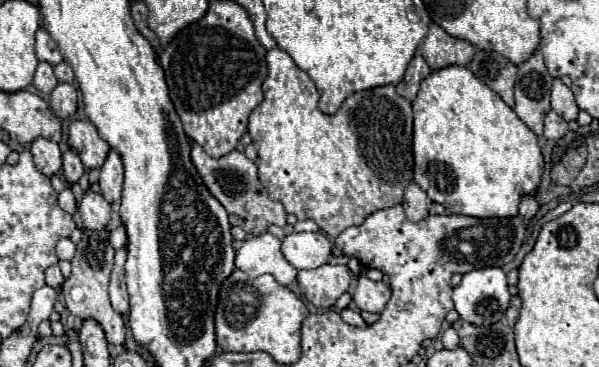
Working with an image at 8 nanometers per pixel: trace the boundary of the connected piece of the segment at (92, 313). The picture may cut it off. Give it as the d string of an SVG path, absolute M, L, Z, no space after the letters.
M84 230L82 240L76 244L76 256L72 258L72 276L64 282L62 294L66 308L78 316L78 318L94 318L106 332L106 338L110 344L124 344L126 338L126 326L120 314L116 314L110 306L108 298L108 278L114 264L114 250L108 242L108 232L100 230Z

